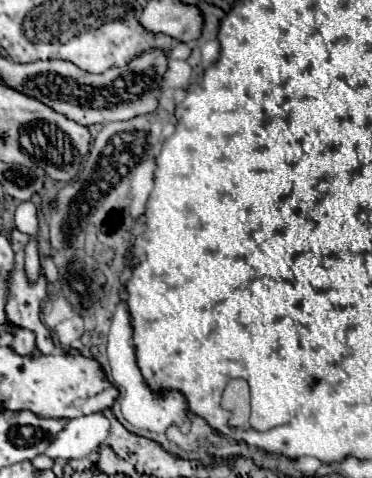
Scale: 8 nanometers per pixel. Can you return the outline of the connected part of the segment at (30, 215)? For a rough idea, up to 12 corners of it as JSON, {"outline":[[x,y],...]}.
{"outline":[[32,202],[16,208],[16,228],[36,236],[38,216]]}

